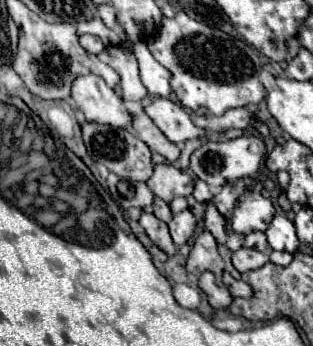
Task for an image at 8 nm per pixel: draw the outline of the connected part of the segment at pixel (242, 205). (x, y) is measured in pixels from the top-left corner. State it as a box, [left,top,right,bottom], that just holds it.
[230,191,276,235]

